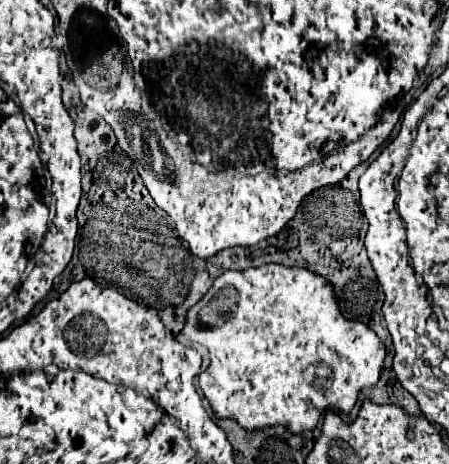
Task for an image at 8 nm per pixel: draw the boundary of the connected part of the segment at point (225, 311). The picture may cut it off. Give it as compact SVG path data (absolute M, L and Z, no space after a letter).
M265 264L259 268L247 268L243 272L224 271L213 281L211 290L189 310L182 332L184 331L187 332L187 336L191 340L203 340L203 346L211 354L211 364L205 372L201 372L199 386L203 390L205 398L211 402L215 416L217 418L235 418L247 430L285 424L285 426L289 426L291 432L305 432L305 430L313 430L319 422L319 416L325 414L327 410L351 412L351 408L357 402L359 390L365 386L377 384L377 380L381 376L381 368L383 368L383 358L385 358L385 348L383 348L381 340L375 336L375 332L369 330L367 324L357 322L357 320L347 320L339 312L339 304L333 296L333 288L323 276L319 276L311 270L305 270L305 268L287 268L281 264Z

